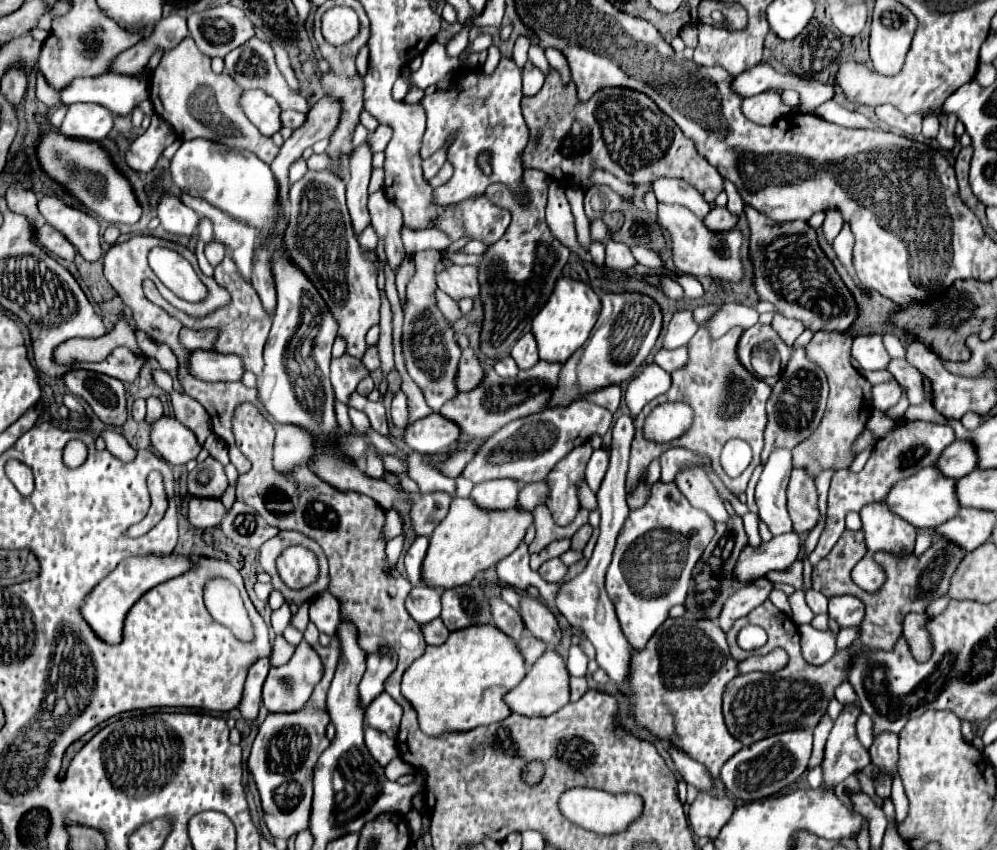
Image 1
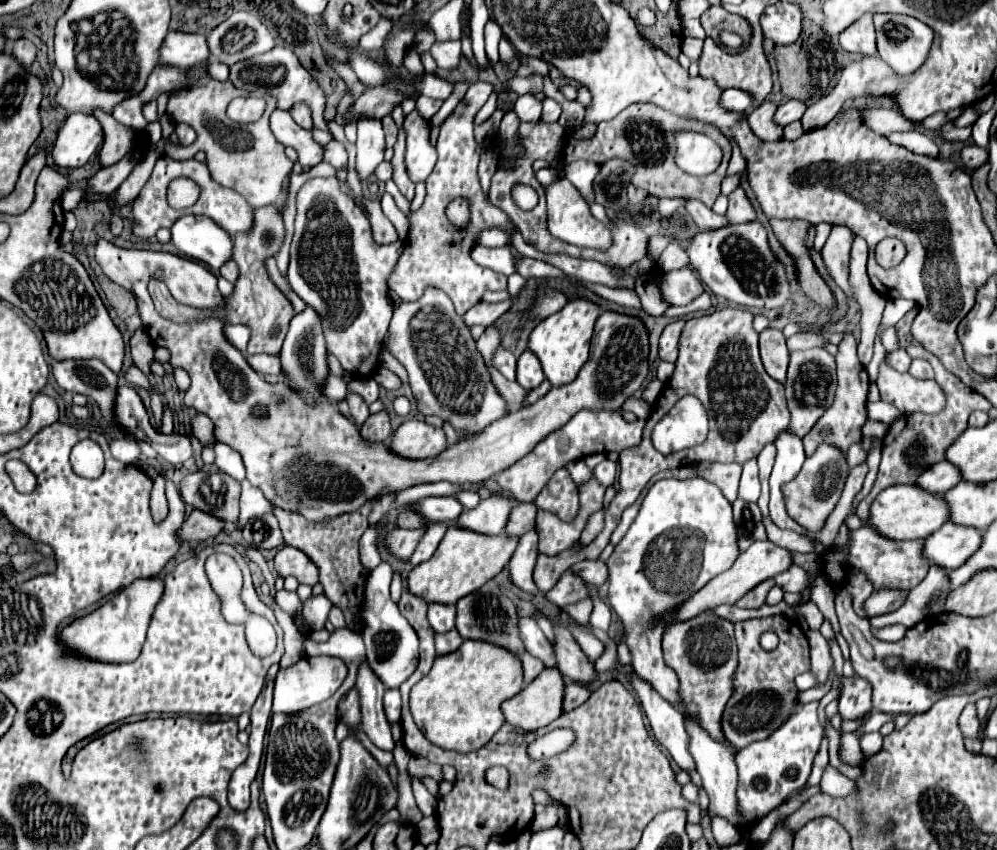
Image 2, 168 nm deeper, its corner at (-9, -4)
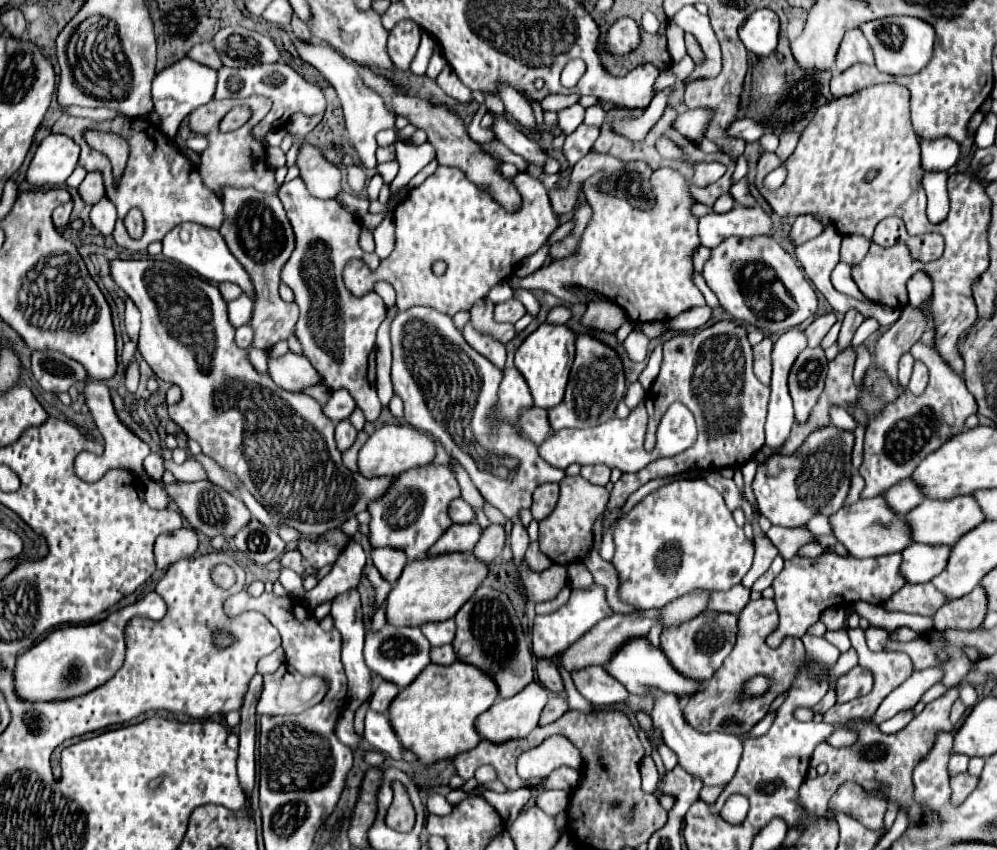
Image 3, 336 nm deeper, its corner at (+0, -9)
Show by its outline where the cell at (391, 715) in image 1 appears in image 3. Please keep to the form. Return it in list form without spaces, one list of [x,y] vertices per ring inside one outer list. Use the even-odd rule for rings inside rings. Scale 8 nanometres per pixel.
[[[382,681],[382,683],[374,689],[374,693],[372,693],[372,697],[370,697],[370,709],[376,711],[376,713],[386,713],[388,707],[390,707],[390,703],[394,701],[394,697],[396,697],[398,693],[400,693],[400,689],[394,687],[394,683]]]

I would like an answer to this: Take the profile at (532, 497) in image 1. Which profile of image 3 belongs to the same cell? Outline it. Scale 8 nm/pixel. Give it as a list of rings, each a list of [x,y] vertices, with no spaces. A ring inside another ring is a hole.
[[[488,525],[482,533],[482,539],[478,541],[478,545],[474,547],[474,555],[484,561],[484,563],[492,563],[494,559],[500,557],[504,545],[506,545],[506,539],[508,539],[508,533],[506,533],[506,527],[504,525]]]

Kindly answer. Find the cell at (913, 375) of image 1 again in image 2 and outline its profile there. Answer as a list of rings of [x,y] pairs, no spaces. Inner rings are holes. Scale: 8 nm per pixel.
[[[913,360],[911,368],[909,368],[909,374],[919,378],[919,380],[931,380],[933,378],[933,368],[927,360]]]

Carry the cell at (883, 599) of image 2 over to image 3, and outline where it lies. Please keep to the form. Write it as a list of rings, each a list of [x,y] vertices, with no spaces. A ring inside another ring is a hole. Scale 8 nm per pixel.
[[[932,583],[904,585],[898,593],[894,593],[888,601],[882,603],[886,611],[902,611],[902,613],[918,613],[918,615],[934,615],[938,607],[946,603],[944,595],[932,587]]]

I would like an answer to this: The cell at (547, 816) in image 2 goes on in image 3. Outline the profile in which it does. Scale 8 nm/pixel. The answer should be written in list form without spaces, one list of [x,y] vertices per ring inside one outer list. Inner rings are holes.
[[[544,791],[538,795],[536,805],[550,817],[556,817],[568,807],[568,793],[566,791]]]

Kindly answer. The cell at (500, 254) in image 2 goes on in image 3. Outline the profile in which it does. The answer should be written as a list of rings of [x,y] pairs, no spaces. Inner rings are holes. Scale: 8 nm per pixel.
[[[658,169],[652,175],[652,189],[656,195],[656,207],[652,211],[638,211],[632,205],[628,205],[626,199],[614,197],[614,195],[602,195],[600,191],[596,191],[596,181],[592,179],[590,185],[584,187],[584,195],[586,201],[590,203],[594,215],[590,225],[586,227],[582,241],[580,241],[580,249],[576,255],[560,259],[560,261],[550,261],[548,265],[544,265],[542,269],[538,269],[536,273],[528,275],[528,277],[518,277],[518,275],[510,275],[506,279],[506,283],[518,291],[518,289],[542,289],[548,291],[552,295],[556,295],[562,301],[570,301],[570,303],[578,303],[580,299],[570,291],[570,287],[582,287],[590,293],[598,293],[606,299],[610,299],[612,303],[620,305],[628,319],[632,323],[646,323],[646,321],[664,321],[664,319],[672,319],[678,317],[682,311],[704,305],[704,295],[700,293],[700,289],[692,283],[692,249],[696,249],[698,243],[698,219],[692,217],[690,213],[690,205],[694,203],[694,199],[690,199],[688,187],[690,181],[686,181],[678,171],[674,169]]]

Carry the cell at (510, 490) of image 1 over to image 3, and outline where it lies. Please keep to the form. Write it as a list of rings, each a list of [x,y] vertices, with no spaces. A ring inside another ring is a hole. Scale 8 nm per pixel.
[[[472,521],[472,523],[454,523],[452,527],[448,527],[444,531],[444,535],[438,539],[438,543],[434,543],[434,547],[430,547],[428,555],[440,555],[440,553],[450,553],[450,551],[464,551],[470,553],[474,551],[478,539],[482,537],[482,527]]]

